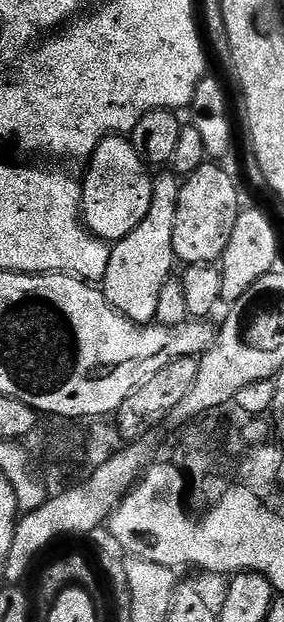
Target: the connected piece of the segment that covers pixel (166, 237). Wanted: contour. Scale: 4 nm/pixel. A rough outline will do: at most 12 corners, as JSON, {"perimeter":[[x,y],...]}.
{"perimeter":[[181,181],[151,182],[149,215],[114,244],[101,282],[135,325],[155,321],[177,265]]}

